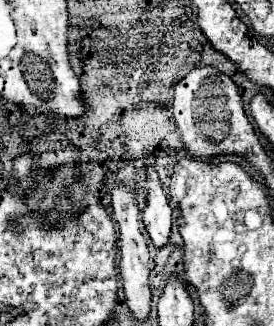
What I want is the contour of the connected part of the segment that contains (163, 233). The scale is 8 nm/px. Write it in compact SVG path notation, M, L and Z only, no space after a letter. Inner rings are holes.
M146 157L146 169L148 169L148 177L146 177L146 183L148 183L148 207L142 211L142 219L144 219L144 227L146 227L146 233L152 241L152 245L156 249L164 247L168 243L168 237L170 237L170 205L166 201L166 195L162 191L162 185L156 177L156 171L154 171L154 157Z

